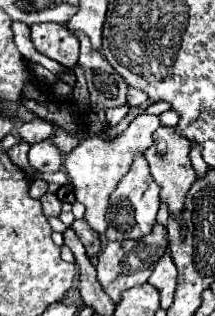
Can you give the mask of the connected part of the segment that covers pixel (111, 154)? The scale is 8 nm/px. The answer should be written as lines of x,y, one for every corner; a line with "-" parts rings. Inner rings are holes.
142,114
142,116
134,118
134,122
114,140
104,138
104,134
92,134
86,130
86,138
80,140
80,144
64,158
64,168
66,168
72,184
74,184
76,200
86,206
84,220
90,224
90,228
94,228
94,232
98,232
98,234
106,232
108,224
106,224
104,216
106,216
110,192
118,186
118,178
122,178
128,172
132,158
136,154
146,152
146,148
150,146
152,134
158,126
160,126
158,116

